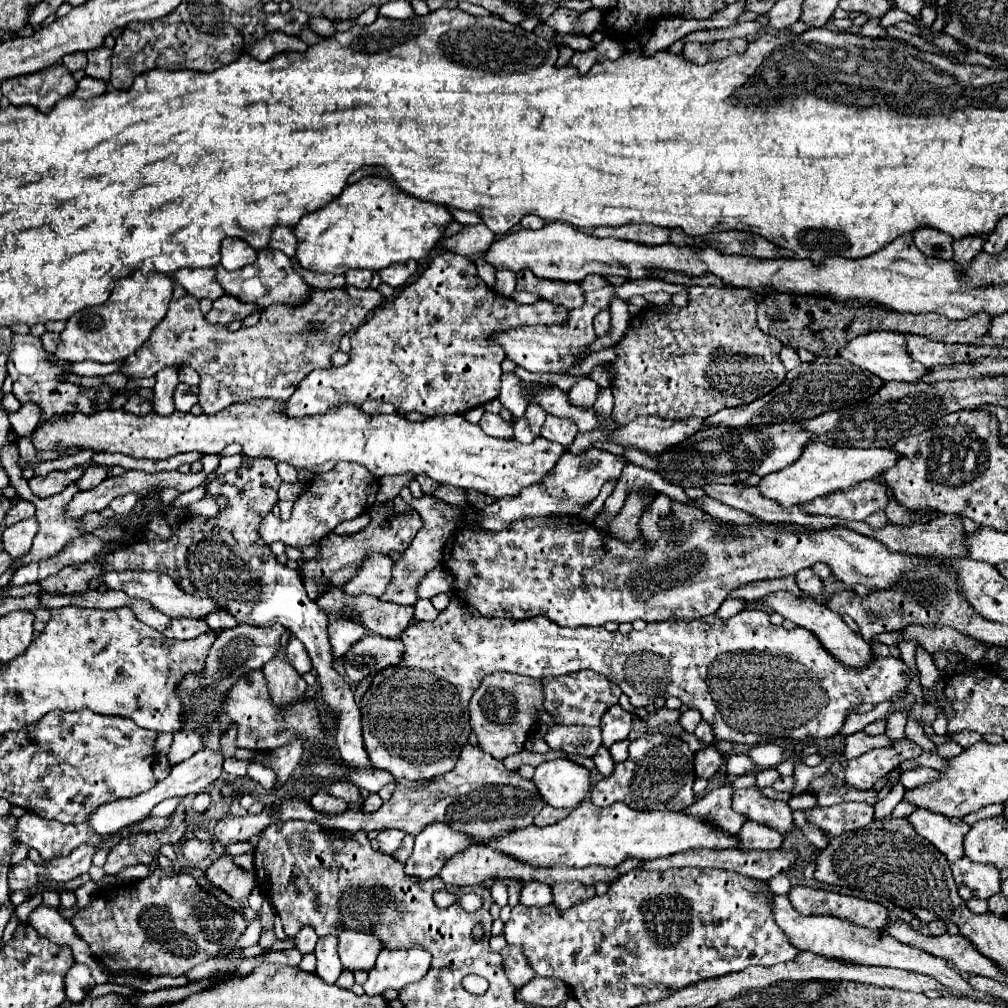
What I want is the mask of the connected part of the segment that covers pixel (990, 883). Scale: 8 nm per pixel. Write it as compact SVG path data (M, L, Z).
M962 856L960 860L950 864L958 894L964 900L970 898L990 898L1000 892L1002 878L1000 870L994 864L978 864L968 860L968 856Z

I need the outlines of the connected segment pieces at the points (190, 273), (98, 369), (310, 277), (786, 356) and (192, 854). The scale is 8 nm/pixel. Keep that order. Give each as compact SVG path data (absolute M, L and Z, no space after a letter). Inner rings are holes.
M216 268L210 270L180 270L174 274L174 280L178 284L182 284L188 294L192 294L194 298L210 298L210 300L218 300L220 296L224 296L224 288L220 288L220 284L216 282Z
M123 360L109 364L96 364L96 362L82 362L82 364L72 364L72 372L78 376L108 376L117 370Z
M294 260L294 268L304 276L304 280L318 290L334 290L334 288L344 288L346 280L344 276L332 276L332 274L314 274L314 272L304 272L304 268L300 268L300 264L296 264Z
M788 346L782 348L780 358L782 358L782 362L784 362L784 366L786 366L788 370L790 370L790 368L796 368L796 366L800 364L800 358L798 358L796 350L792 350L792 348L788 348Z
M192 838L192 840L186 840L186 842L182 842L182 846L180 846L180 852L184 854L184 858L188 860L188 862L192 862L192 864L196 864L196 862L200 862L200 860L204 860L204 858L208 858L210 854L212 854L212 850L214 850L214 840L210 840L210 842L204 842L204 840L198 840L198 838Z

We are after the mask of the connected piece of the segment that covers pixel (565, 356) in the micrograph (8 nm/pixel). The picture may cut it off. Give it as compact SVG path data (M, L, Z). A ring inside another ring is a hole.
M604 286L596 292L588 292L588 294L584 294L584 304L576 310L570 310L568 324L564 324L564 326L524 326L524 328L516 328L510 332L500 332L500 334L496 334L496 342L504 346L506 356L512 362L516 362L518 366L522 366L530 372L564 374L568 368L572 368L574 364L578 364L582 360L580 348L584 344L590 344L596 338L592 320L600 310L610 306L612 298L614 298L614 286Z

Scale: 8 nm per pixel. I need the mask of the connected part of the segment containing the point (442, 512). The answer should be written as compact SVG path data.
M402 488L400 496L424 518L424 524L420 528L420 532L416 534L416 538L412 540L412 546L400 556L400 560L394 562L392 566L392 580L388 584L388 588L384 590L384 594L380 596L382 602L396 602L396 604L416 604L418 596L416 596L416 584L424 578L426 572L434 570L444 556L444 542L452 536L452 532L456 530L456 520L454 520L454 510L448 510L448 506L432 496L422 496L422 498L412 498L408 488Z

